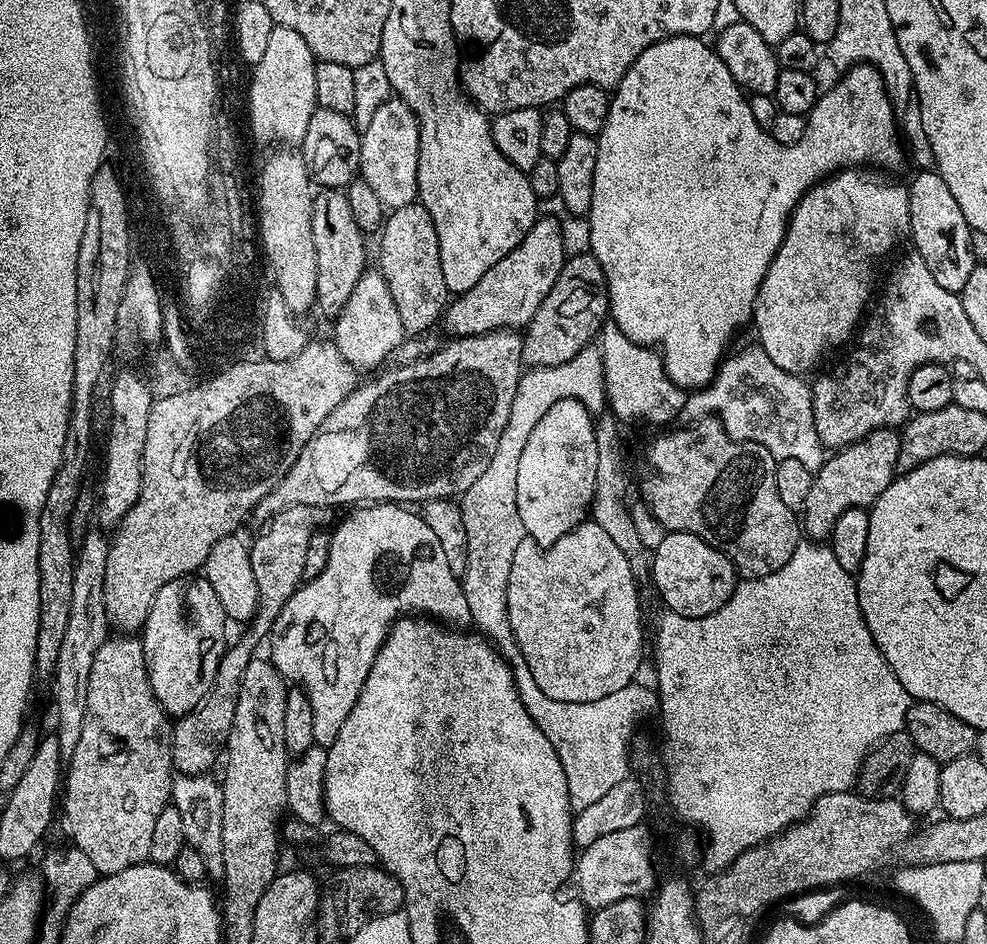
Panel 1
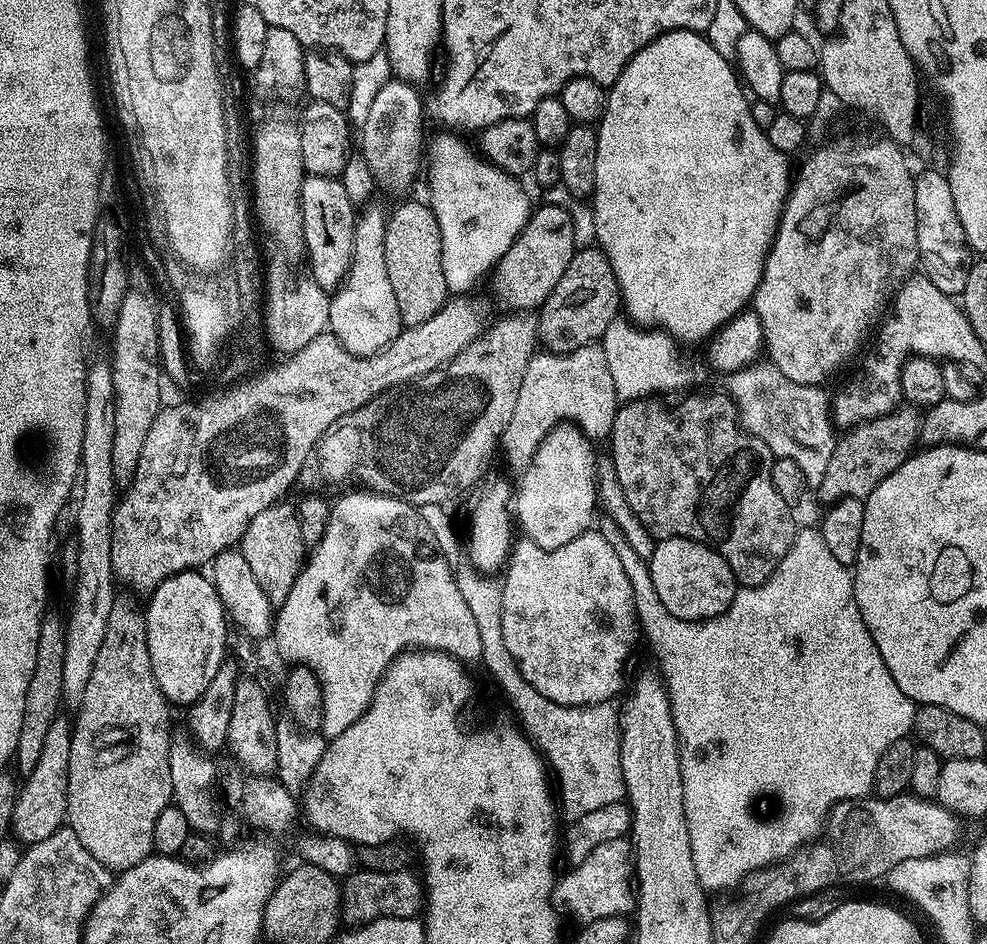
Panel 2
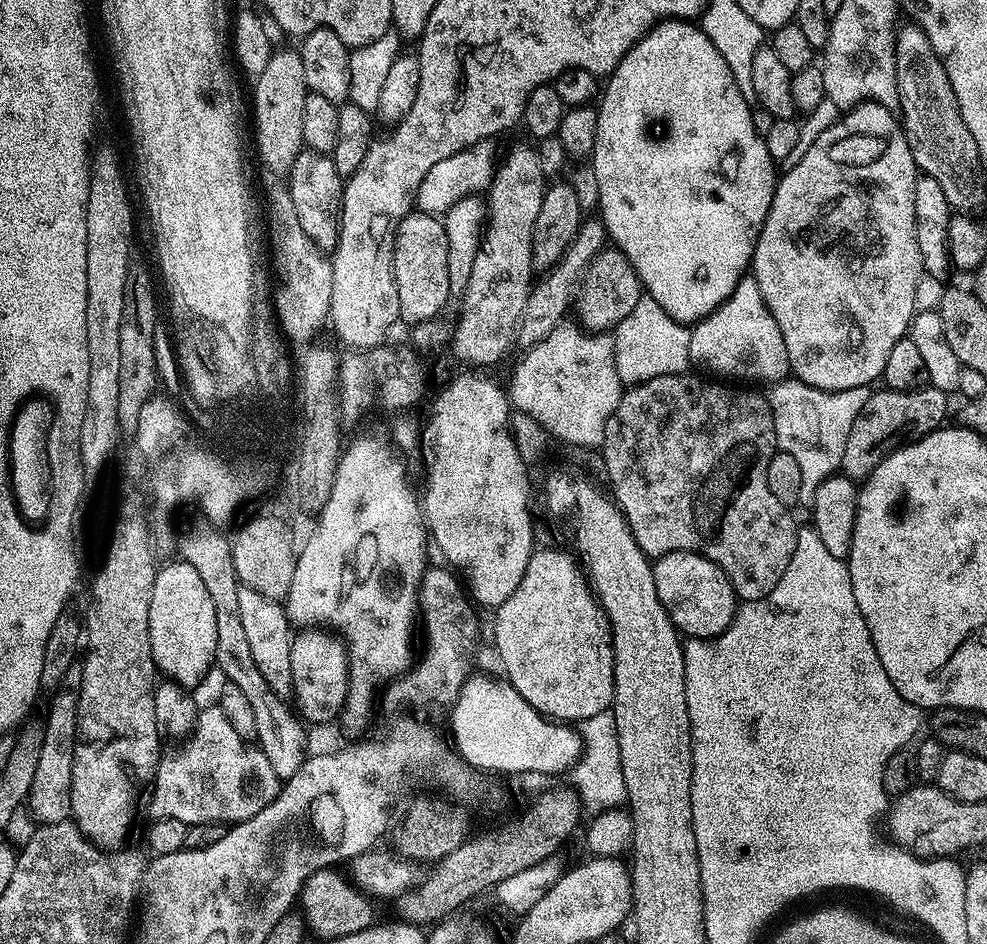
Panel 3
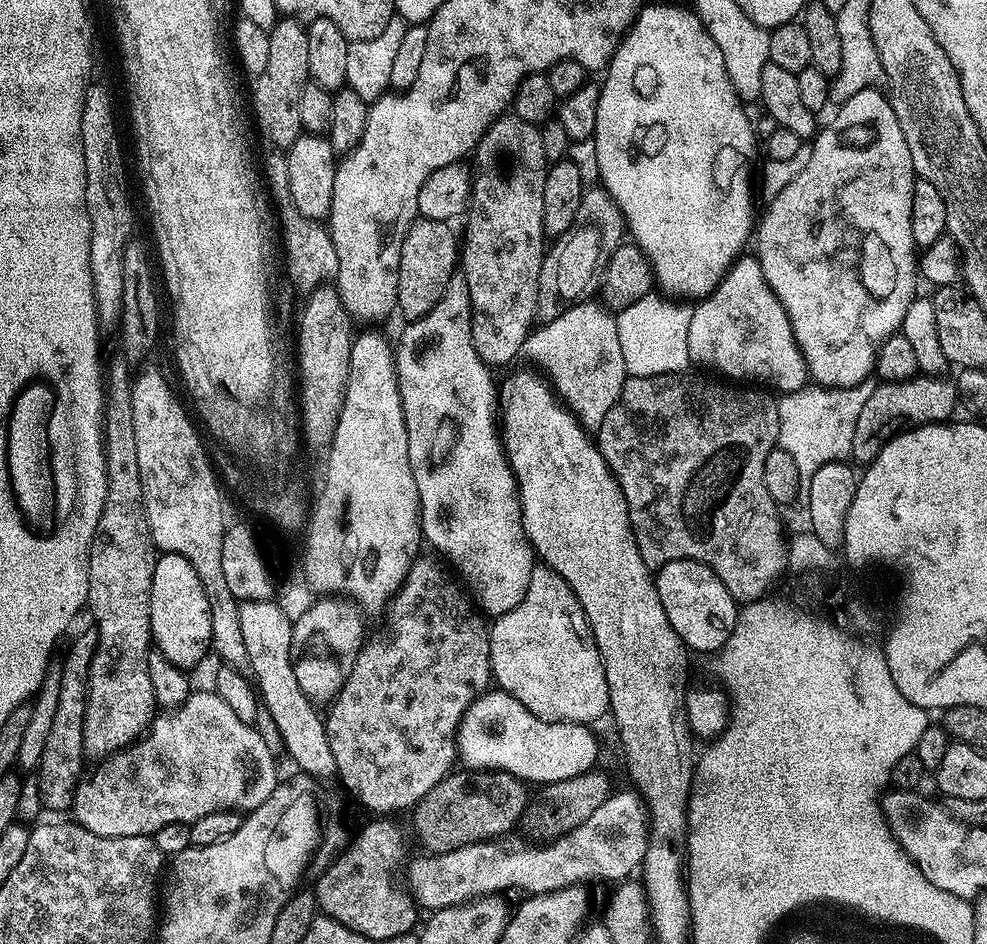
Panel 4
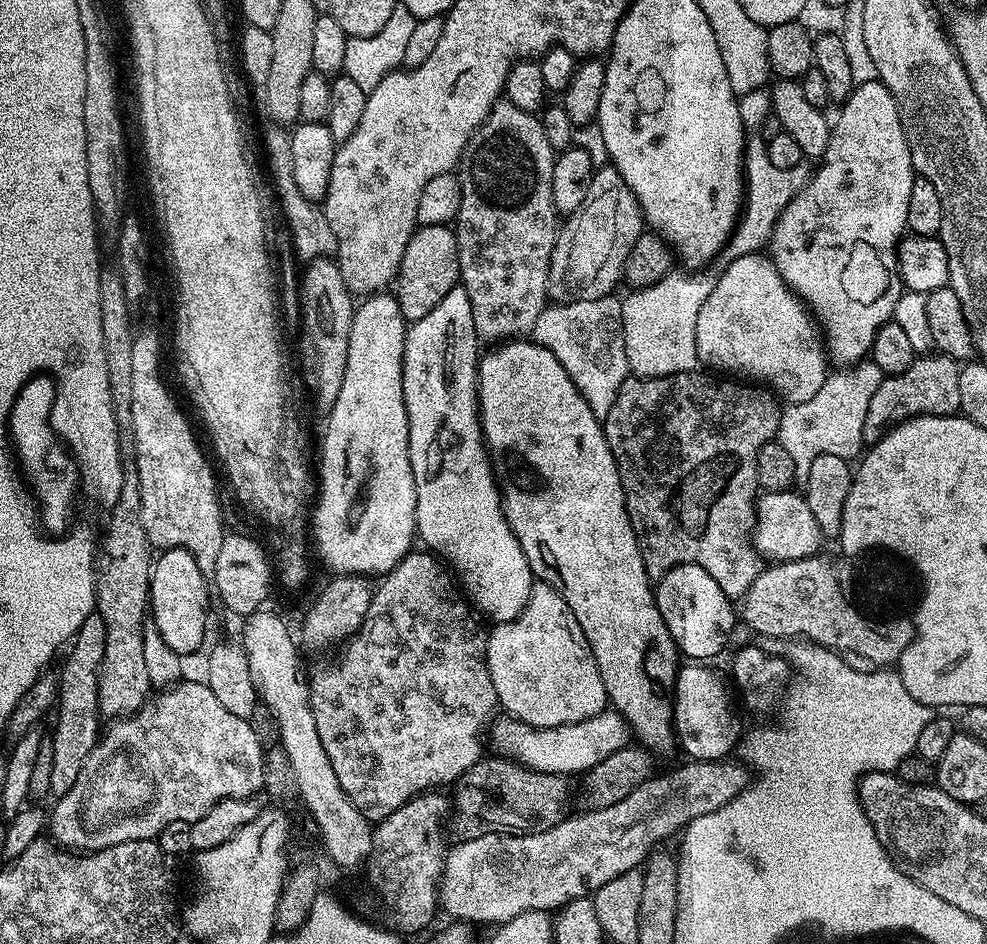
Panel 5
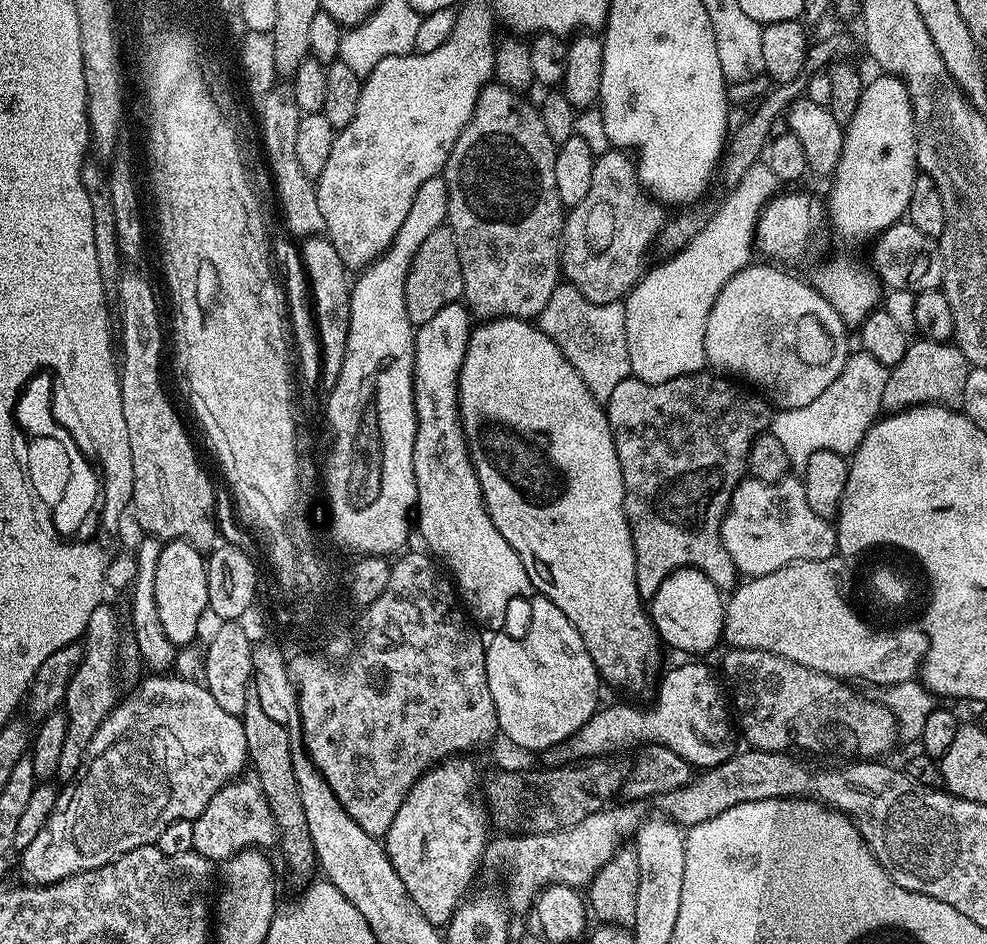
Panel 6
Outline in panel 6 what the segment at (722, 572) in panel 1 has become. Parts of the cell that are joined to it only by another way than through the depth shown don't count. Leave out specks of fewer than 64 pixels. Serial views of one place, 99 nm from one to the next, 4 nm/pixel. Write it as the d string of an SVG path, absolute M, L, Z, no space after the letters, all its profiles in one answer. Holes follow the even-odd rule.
M679 568L658 586L650 601L650 619L657 637L680 652L708 652L724 635L725 597L699 568Z

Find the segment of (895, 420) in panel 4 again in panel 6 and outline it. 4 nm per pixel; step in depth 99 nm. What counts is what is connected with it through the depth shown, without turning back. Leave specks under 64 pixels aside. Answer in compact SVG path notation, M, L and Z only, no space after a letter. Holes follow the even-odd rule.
M916 338L909 343L902 362L890 369L886 390L882 390L881 409L885 413L903 412L921 404L956 406L963 401L970 362L955 343Z

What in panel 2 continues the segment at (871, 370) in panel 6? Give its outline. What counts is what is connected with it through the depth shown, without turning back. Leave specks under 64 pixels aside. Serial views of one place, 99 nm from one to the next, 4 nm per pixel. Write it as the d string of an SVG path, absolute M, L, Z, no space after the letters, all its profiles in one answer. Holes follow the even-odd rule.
M757 362L747 369L748 376L748 412L746 408L746 427L753 432L766 446L770 446L773 457L790 458L798 462L805 474L822 474L830 463L830 454L834 454L834 446L838 439L837 429L834 427L834 408L830 403L830 396L824 393L823 387L815 384L799 384L790 382L782 370L778 370L770 362Z

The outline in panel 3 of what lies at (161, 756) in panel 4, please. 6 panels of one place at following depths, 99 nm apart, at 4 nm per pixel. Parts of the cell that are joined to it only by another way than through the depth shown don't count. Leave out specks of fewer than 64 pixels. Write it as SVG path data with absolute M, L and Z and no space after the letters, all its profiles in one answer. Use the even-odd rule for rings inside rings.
M219 706L201 707L196 729L190 739L173 756L161 759L155 777L159 815L178 818L178 822L201 824L241 824L254 818L279 794L282 782L270 767L270 761L259 746L250 745L230 726Z

